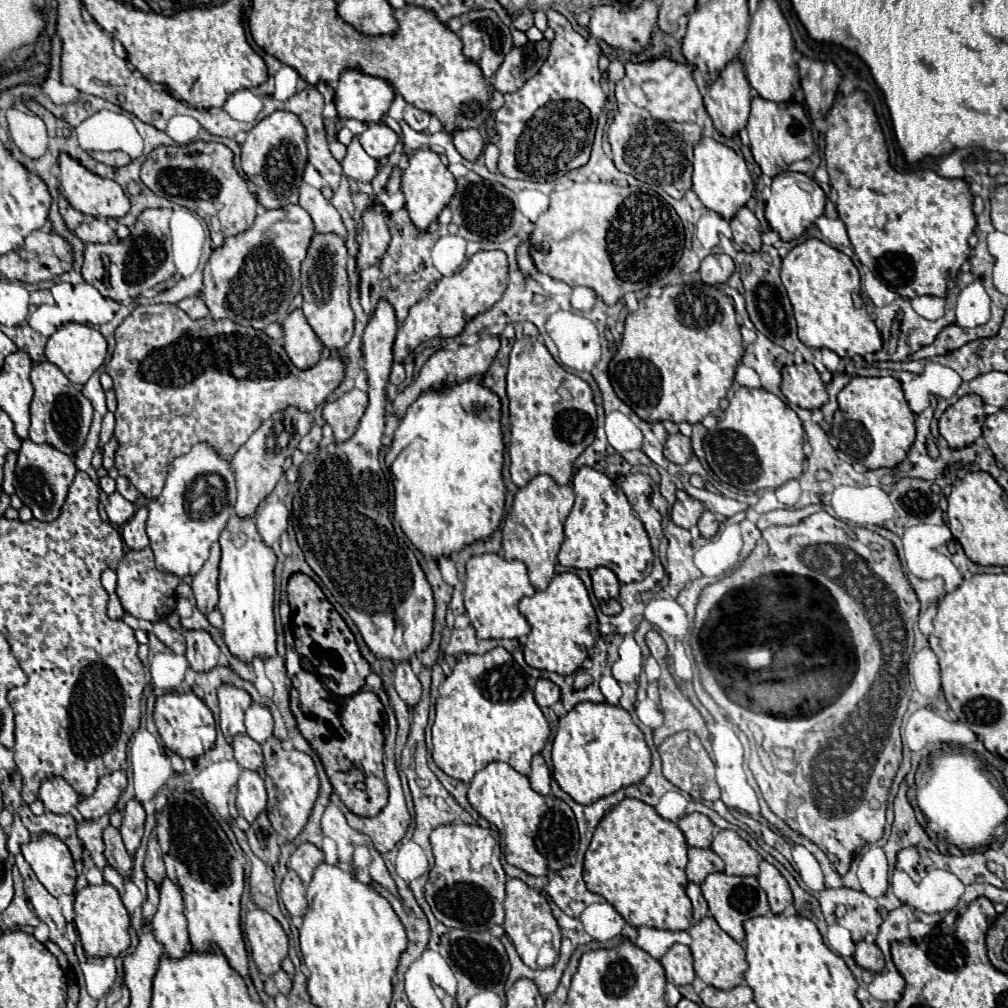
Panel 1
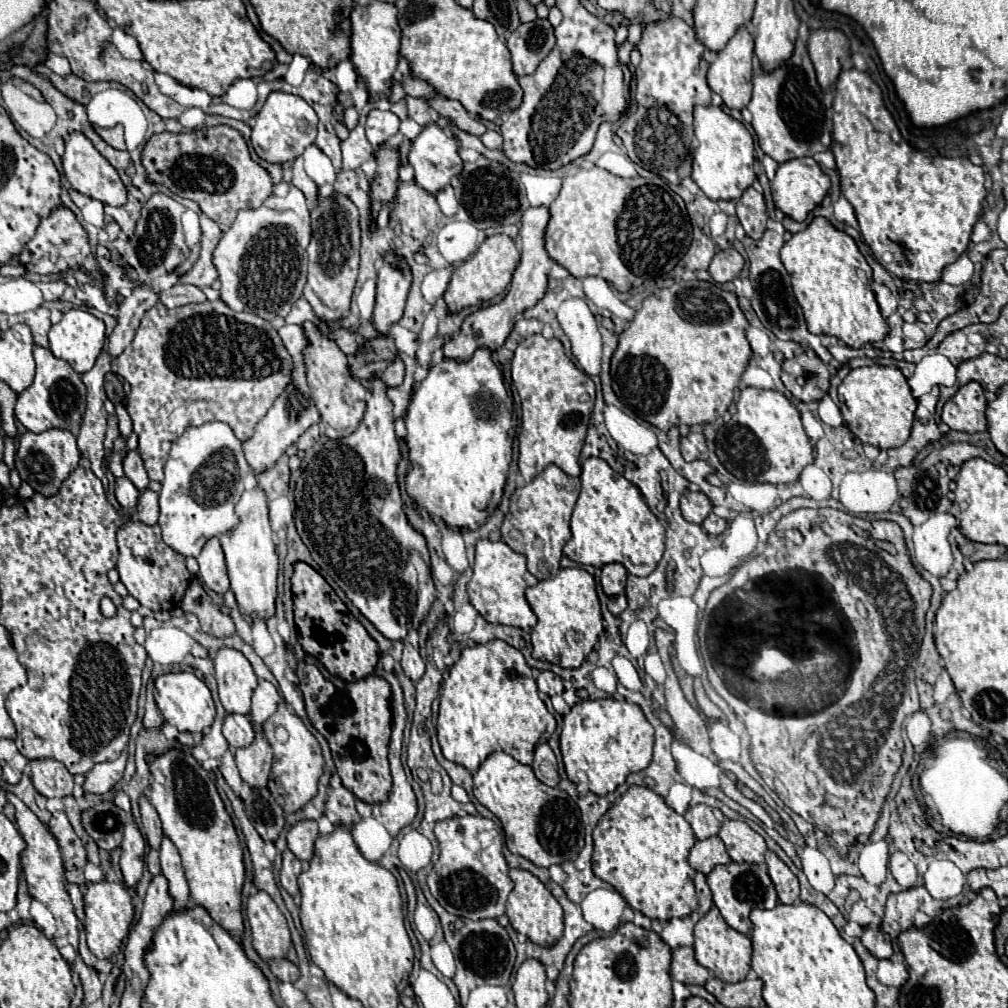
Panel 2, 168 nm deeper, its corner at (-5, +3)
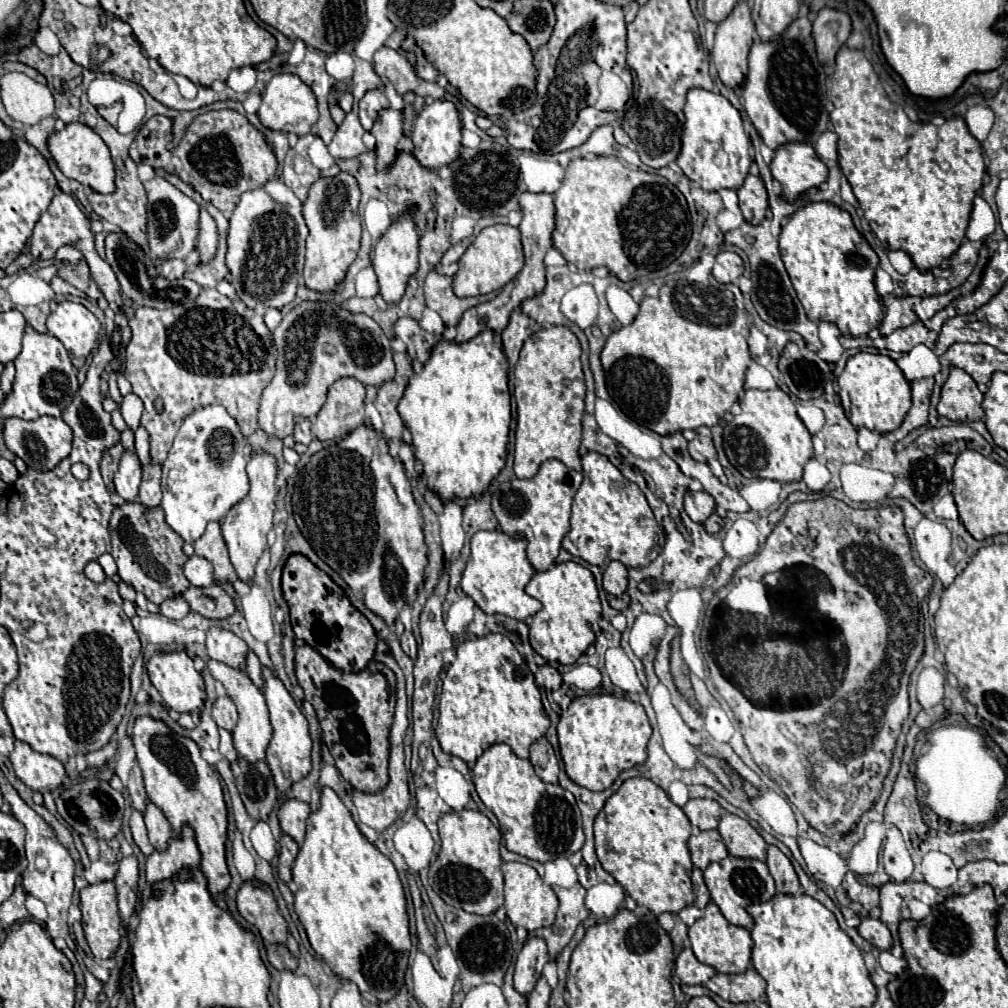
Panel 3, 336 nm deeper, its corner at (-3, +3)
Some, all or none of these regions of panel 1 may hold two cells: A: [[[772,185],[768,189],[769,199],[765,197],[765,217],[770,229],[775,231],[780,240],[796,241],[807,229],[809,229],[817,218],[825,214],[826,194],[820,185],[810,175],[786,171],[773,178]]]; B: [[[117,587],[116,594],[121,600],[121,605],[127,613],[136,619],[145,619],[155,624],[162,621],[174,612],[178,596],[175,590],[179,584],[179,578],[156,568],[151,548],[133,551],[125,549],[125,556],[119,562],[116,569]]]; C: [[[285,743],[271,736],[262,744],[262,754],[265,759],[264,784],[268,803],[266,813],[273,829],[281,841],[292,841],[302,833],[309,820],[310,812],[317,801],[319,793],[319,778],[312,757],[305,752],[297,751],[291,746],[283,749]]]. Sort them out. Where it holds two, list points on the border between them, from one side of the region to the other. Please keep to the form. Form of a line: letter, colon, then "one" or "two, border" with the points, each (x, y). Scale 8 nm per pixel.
A: one
B: one
C: one

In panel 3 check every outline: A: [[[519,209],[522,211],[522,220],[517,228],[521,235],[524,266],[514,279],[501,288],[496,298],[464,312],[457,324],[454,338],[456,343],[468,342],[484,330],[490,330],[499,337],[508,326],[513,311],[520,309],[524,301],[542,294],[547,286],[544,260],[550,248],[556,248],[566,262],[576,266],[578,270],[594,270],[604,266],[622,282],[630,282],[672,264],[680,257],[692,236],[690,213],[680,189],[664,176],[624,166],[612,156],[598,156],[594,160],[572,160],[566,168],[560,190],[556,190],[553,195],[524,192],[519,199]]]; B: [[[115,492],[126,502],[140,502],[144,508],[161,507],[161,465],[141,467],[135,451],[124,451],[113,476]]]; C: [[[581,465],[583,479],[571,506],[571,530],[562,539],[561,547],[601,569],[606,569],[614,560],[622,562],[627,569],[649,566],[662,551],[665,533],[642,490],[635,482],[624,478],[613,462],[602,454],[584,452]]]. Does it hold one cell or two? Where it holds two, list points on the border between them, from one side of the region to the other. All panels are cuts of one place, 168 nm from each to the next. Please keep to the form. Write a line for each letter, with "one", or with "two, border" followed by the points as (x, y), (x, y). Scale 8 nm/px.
A: two, border (553, 195), (554, 227), (550, 234), (553, 247)
B: two, border (143, 467), (138, 486), (138, 500)
C: one

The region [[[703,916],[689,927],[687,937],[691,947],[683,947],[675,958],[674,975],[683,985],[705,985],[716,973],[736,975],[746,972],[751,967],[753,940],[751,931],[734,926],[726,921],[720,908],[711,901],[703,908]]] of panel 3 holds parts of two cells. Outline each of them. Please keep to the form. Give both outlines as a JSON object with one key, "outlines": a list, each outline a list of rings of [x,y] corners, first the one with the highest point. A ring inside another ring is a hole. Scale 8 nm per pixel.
{"outlines":[[[[711,901],[703,908],[703,916],[696,920],[693,926],[689,927],[687,937],[691,944],[698,962],[712,966],[716,973],[736,975],[746,972],[748,967],[751,967],[751,956],[753,940],[751,931],[740,926],[734,926],[726,921],[720,908]]],[[[683,947],[675,958],[674,975],[681,980],[683,985],[705,985],[707,980],[716,975],[716,970],[708,964],[698,962],[691,947]]]]}

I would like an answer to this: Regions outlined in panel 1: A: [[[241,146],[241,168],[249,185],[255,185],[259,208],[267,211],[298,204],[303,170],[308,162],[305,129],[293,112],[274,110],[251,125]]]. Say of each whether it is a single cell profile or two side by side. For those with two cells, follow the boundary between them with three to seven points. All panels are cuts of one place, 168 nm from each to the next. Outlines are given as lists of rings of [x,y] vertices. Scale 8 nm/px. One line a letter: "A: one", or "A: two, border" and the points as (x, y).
A: one

